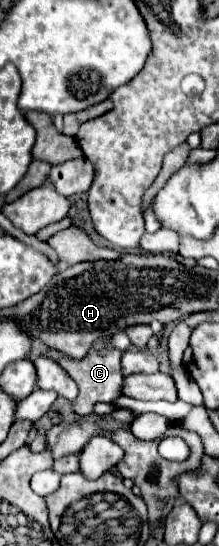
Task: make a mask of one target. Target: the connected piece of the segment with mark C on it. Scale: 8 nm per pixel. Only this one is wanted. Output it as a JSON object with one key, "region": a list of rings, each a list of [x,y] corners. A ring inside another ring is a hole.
{"region":[[[92,346],[92,350],[82,358],[82,360],[72,360],[72,358],[60,358],[58,364],[68,372],[68,376],[78,384],[78,396],[70,402],[74,414],[78,416],[88,416],[94,412],[94,404],[96,402],[112,402],[120,396],[120,388],[122,388],[122,368],[120,368],[120,356],[122,352],[116,348],[96,348]]]}

